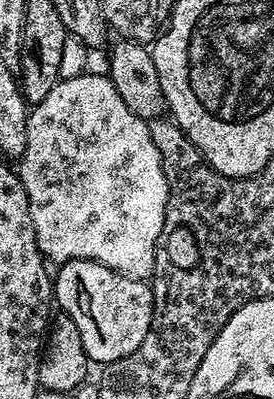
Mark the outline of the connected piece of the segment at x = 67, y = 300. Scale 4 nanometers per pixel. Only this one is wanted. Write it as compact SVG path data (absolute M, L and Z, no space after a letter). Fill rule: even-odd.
M67 261L55 273L53 291L55 301L61 304L60 312L69 317L79 327L79 339L83 339L83 351L90 360L98 360L107 366L112 361L123 359L147 339L147 331L153 322L153 290L139 279L131 279L119 271L111 271L111 267L103 267L94 261Z

